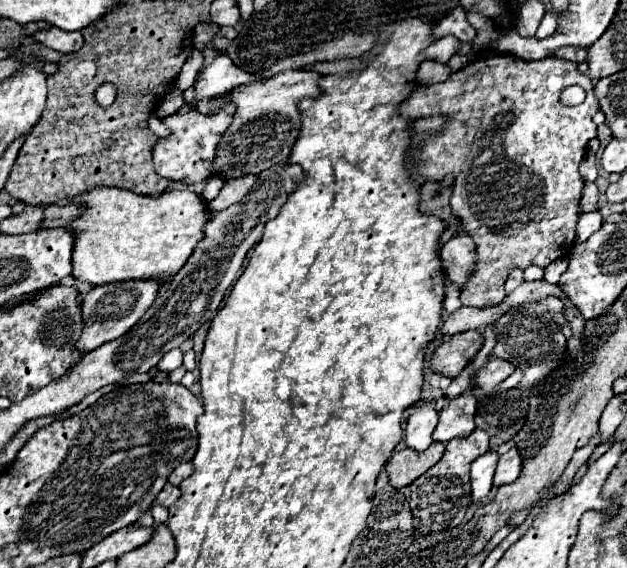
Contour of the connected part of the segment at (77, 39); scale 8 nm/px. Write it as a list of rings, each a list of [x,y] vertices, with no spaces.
[[[49,29],[49,31],[37,31],[35,39],[39,39],[45,47],[61,51],[61,53],[75,53],[83,47],[81,31],[63,31],[63,29]]]

